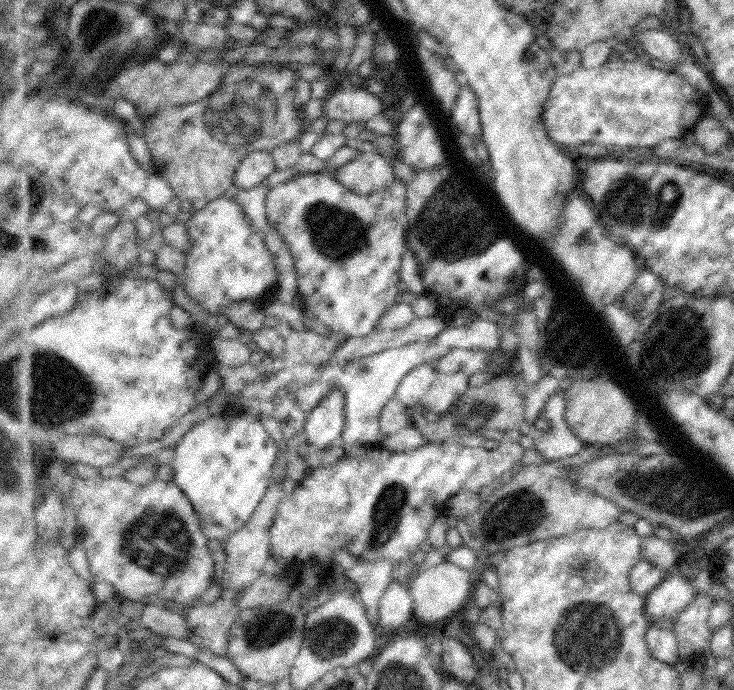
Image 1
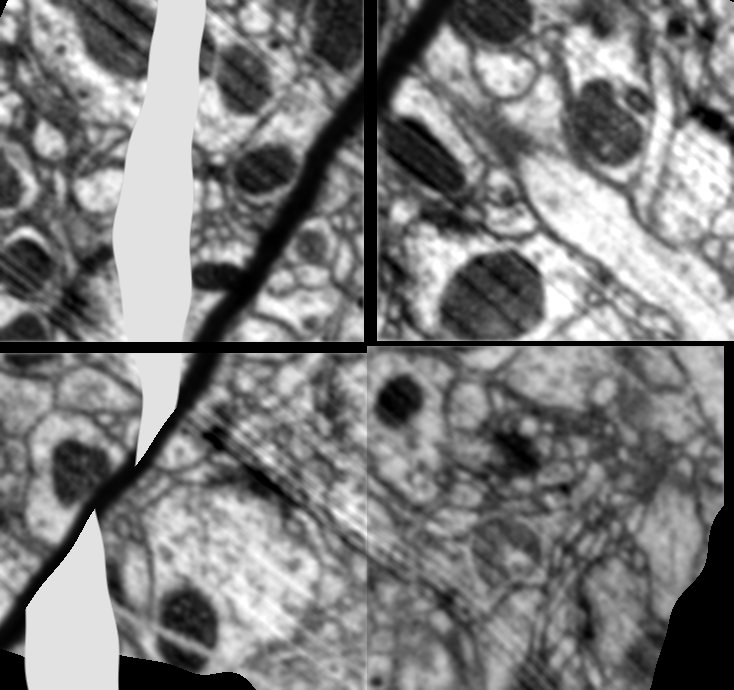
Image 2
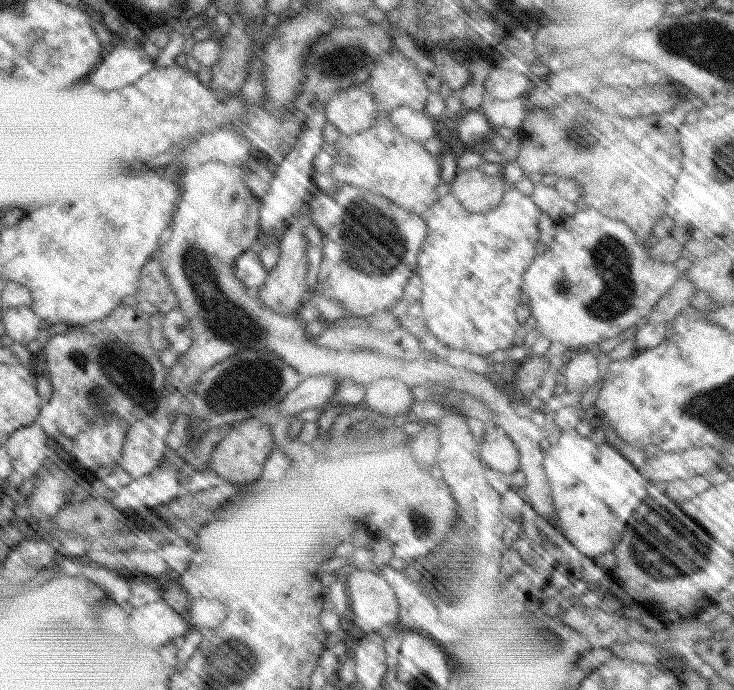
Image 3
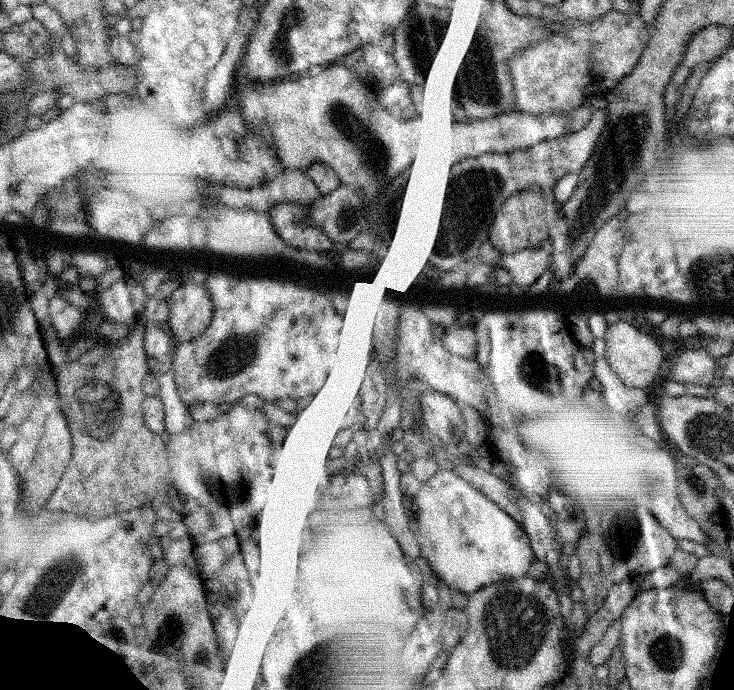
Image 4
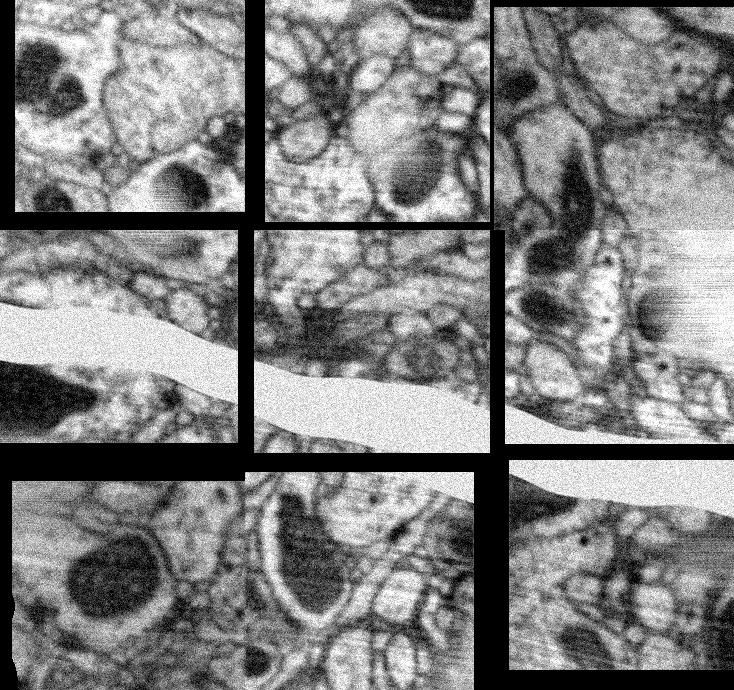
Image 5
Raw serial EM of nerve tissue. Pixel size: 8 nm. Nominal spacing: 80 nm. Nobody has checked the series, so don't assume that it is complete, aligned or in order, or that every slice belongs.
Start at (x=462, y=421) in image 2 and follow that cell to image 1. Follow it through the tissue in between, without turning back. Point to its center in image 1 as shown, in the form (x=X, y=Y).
(x=370, y=174)

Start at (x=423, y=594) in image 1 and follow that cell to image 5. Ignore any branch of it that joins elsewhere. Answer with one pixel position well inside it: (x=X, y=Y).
(x=397, y=603)

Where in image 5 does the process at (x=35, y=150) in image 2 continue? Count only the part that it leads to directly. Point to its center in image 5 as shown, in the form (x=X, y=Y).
(x=401, y=655)

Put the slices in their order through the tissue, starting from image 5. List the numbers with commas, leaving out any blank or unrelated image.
5, 3, 4, 1, 2

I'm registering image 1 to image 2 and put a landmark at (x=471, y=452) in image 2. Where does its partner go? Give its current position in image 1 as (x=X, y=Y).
(x=329, y=162)

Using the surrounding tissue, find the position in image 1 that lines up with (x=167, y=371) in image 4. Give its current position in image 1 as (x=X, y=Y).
(x=300, y=169)

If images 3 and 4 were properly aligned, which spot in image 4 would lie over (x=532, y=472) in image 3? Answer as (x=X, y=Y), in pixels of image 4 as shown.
(x=463, y=465)

